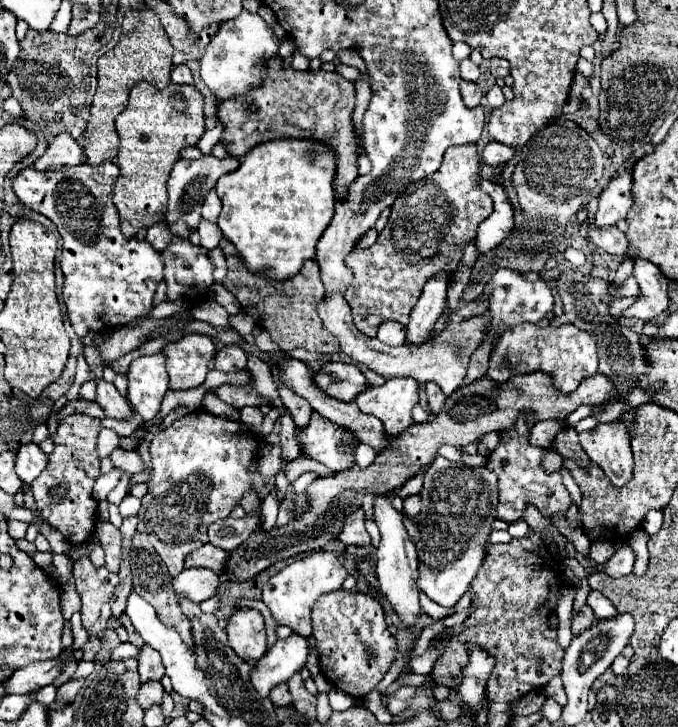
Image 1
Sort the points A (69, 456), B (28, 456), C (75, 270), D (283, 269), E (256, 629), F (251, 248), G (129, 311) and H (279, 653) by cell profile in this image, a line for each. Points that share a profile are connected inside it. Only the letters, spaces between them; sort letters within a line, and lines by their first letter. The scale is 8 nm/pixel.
A
B
C G
D F
E
H

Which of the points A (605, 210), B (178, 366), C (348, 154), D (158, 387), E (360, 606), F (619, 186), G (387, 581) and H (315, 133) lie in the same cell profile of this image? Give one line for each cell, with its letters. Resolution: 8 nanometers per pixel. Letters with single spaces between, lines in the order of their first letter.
A F
B
C H
D
E
G

